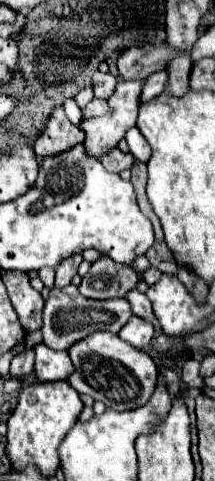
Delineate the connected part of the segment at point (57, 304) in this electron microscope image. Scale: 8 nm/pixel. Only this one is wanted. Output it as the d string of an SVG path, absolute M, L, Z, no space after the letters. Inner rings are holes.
M68 284L66 288L52 288L50 296L44 306L44 326L42 326L42 342L52 350L68 350L74 342L86 338L92 332L106 330L116 334L132 316L130 304L126 298L114 298L114 300L92 300L84 298L74 284Z

